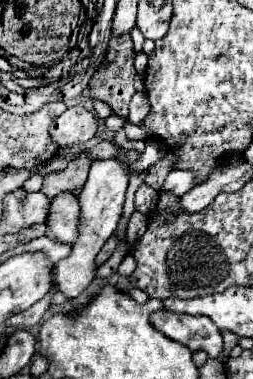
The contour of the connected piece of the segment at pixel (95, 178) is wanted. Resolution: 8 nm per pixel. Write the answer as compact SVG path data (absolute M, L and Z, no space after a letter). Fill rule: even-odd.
M116 158L108 160L94 160L88 172L88 180L80 192L80 206L82 206L82 226L80 226L80 238L72 246L72 254L66 260L60 260L54 266L54 282L58 284L60 292L66 294L66 298L74 300L84 292L84 288L94 280L94 258L104 246L104 242L112 236L116 230L118 218L122 214L124 206L124 194L128 188L128 166Z

